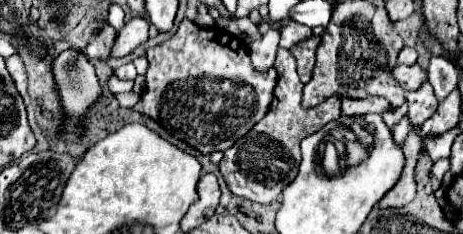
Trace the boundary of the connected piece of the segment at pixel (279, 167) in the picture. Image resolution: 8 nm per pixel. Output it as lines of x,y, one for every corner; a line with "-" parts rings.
287,48
277,50
275,68
279,72
279,82
275,88
275,98
267,116
247,132
241,140
237,140
229,150
225,150
223,160
219,162
221,174
231,188
233,194
255,200
259,204
273,204
281,198
281,192
287,184
295,180
301,164
301,140
317,130
321,130
327,122
337,120
341,116
341,98
331,96
325,102
303,108
301,94
303,82
297,76
297,60

